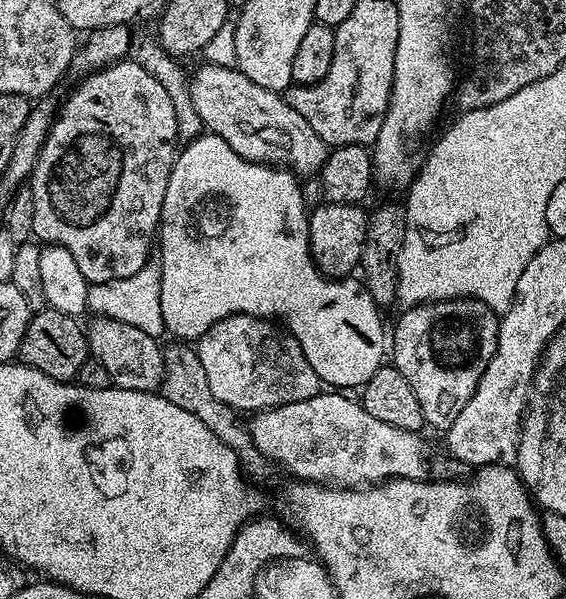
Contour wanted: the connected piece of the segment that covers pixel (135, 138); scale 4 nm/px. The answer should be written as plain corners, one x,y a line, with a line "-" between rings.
136,61
113,62
112,65
105,66
102,70
95,70
94,73
85,75
79,82
82,83
71,92
70,99
63,104
62,110
60,106
60,113
50,126
50,134
46,137
46,143
42,145
38,163
34,166
34,173
28,179
34,201
33,237
39,243
63,246
68,252
72,252
76,264
80,267
80,272
84,272
87,283
101,284
114,282
117,278
132,276
136,272
140,272
140,268
144,268
147,262
151,261
150,241
153,238
155,241
156,231
162,220
164,192
168,188
170,169
173,168
176,157
174,141
178,142
180,137
177,128
176,108
172,104
171,96
168,96
167,89

